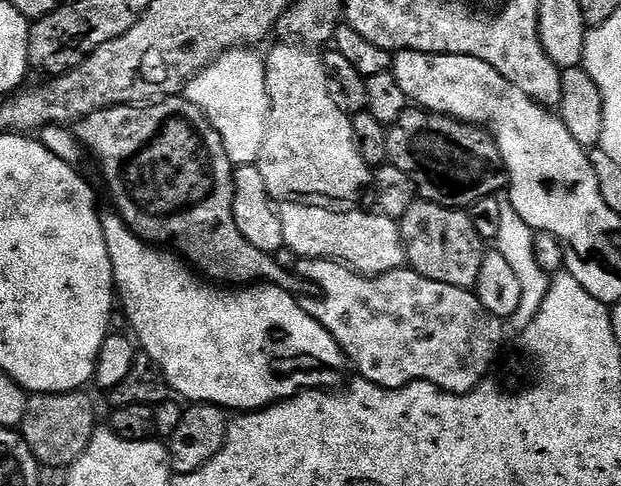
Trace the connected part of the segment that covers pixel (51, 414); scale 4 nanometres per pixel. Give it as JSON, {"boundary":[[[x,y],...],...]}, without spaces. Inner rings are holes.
{"boundary":[[[74,390],[29,396],[28,409],[20,432],[41,466],[69,468],[87,449],[98,422],[94,403],[85,393],[83,390]]]}

